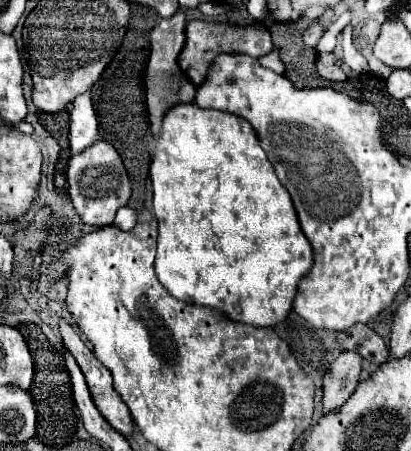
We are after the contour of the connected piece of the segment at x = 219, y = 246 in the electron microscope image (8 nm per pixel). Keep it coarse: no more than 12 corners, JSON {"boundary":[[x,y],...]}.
{"boundary":[[181,103],[149,175],[177,299],[281,323],[313,265],[253,127]]}

